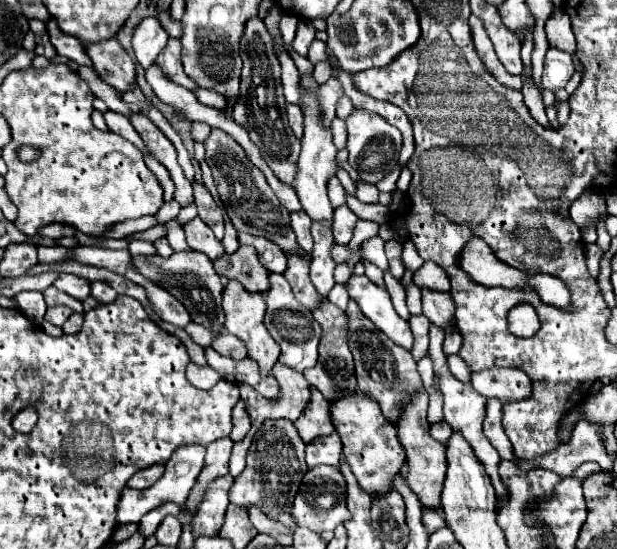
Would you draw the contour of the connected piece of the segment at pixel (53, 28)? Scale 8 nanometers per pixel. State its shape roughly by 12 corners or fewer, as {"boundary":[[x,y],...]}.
{"boundary":[[45,21],[49,39],[59,55],[77,65],[91,65],[85,45],[65,35],[57,21]]}

